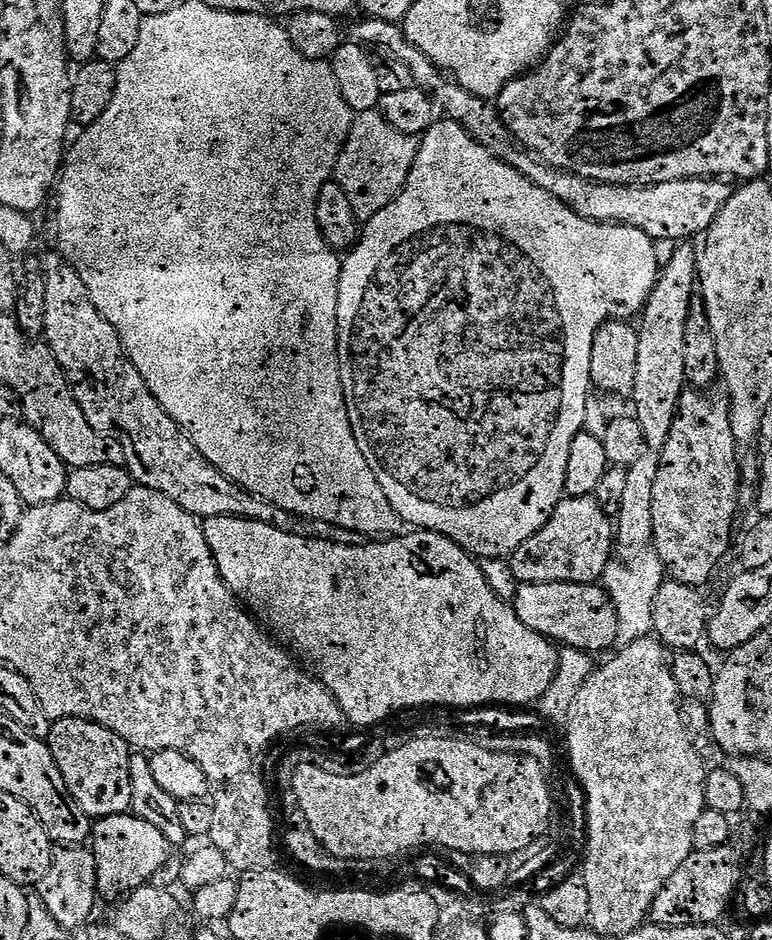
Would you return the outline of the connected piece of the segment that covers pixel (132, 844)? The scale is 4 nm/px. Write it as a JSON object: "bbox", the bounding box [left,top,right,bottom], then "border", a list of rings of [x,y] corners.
{"bbox":[90,813,172,902],"border":[[[129,813],[101,817],[93,825],[90,846],[95,854],[97,895],[113,902],[155,879],[152,877],[163,868],[172,850],[164,833]]]}

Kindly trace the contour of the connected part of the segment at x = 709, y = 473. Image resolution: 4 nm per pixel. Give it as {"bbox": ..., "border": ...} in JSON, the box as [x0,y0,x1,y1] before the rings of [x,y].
{"bbox":[653,389,740,587],"border":[[[685,389],[676,407],[670,434],[660,454],[658,477],[654,484],[653,547],[667,575],[684,585],[703,587],[714,574],[731,544],[734,522],[740,504],[739,445],[730,422],[730,406],[725,399],[710,398],[697,389]]]}

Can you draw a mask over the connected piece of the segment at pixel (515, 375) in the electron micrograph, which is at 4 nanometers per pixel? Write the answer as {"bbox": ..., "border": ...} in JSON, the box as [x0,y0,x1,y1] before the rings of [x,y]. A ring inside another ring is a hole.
{"bbox":[344,118,662,558],"border":[[[447,118],[437,119],[431,124],[428,131],[419,137],[416,161],[410,170],[408,180],[404,183],[404,189],[396,195],[394,202],[390,202],[390,206],[386,206],[380,211],[380,220],[432,220],[432,232],[420,232],[420,236],[416,236],[416,240],[412,240],[412,244],[404,244],[404,248],[400,248],[400,252],[392,252],[392,256],[388,256],[388,260],[384,260],[384,268],[380,268],[380,276],[376,276],[376,284],[372,284],[372,292],[368,292],[368,300],[364,300],[364,316],[360,316],[360,332],[356,332],[356,352],[352,352],[352,356],[364,356],[364,360],[360,360],[360,368],[356,368],[356,376],[352,376],[352,380],[348,380],[348,385],[344,388],[344,398],[348,401],[352,433],[360,441],[362,454],[366,458],[370,470],[374,470],[386,498],[390,498],[390,506],[394,506],[394,510],[402,517],[405,525],[416,530],[441,532],[443,536],[450,537],[465,552],[476,558],[481,558],[480,556],[508,558],[512,552],[518,550],[518,546],[522,546],[522,542],[526,542],[526,538],[538,534],[542,530],[542,526],[546,526],[546,522],[554,514],[554,510],[565,495],[564,483],[566,482],[566,462],[570,462],[570,442],[574,442],[574,438],[579,432],[584,431],[583,414],[586,411],[586,400],[590,395],[590,389],[593,387],[590,360],[595,334],[605,324],[606,317],[609,315],[609,313],[607,314],[608,303],[611,300],[612,313],[610,313],[610,316],[611,319],[616,321],[628,322],[639,317],[640,313],[643,312],[662,267],[661,257],[656,257],[657,241],[650,239],[646,234],[642,234],[642,230],[638,230],[634,226],[599,224],[574,214],[574,210],[570,210],[565,204],[558,202],[558,198],[546,194],[546,190],[534,186],[534,182],[527,180],[518,170],[514,170],[509,164],[503,164],[492,152],[487,152],[461,124],[455,124],[453,120]],[[604,252],[612,252],[612,284],[608,281],[607,270],[604,269]],[[576,256],[580,260],[588,260],[588,269],[585,270],[584,276],[572,276],[572,271],[576,268]]]}

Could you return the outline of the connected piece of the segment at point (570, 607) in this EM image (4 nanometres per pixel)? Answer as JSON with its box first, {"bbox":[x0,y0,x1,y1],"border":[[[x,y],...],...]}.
{"bbox":[514,582,620,654],"border":[[[554,582],[553,584],[521,584],[516,588],[516,600],[514,607],[518,618],[527,628],[542,634],[565,648],[577,648],[580,652],[597,654],[596,652],[607,653],[612,643],[620,640],[618,630],[618,614],[614,610],[612,601],[608,598],[608,593],[603,587],[596,584],[563,584]]]}

